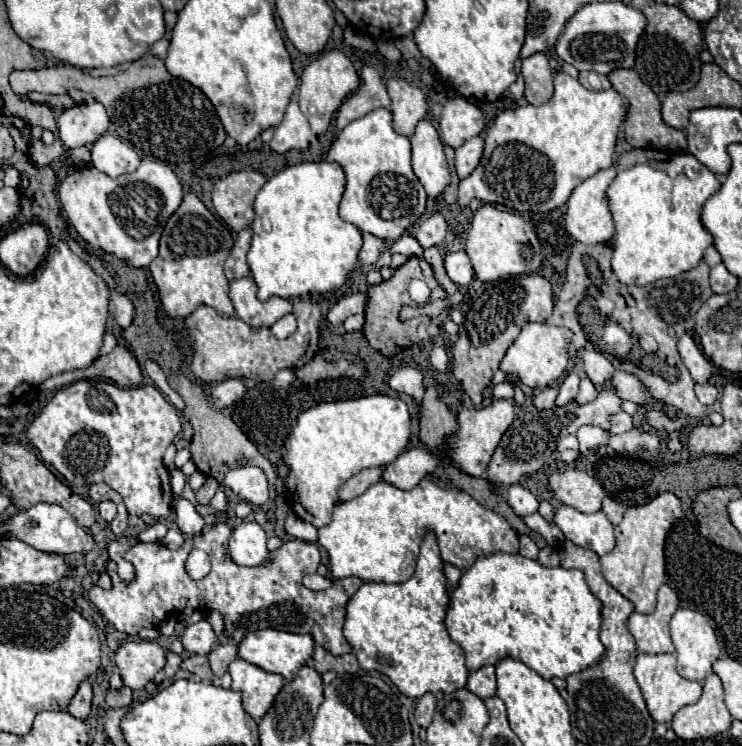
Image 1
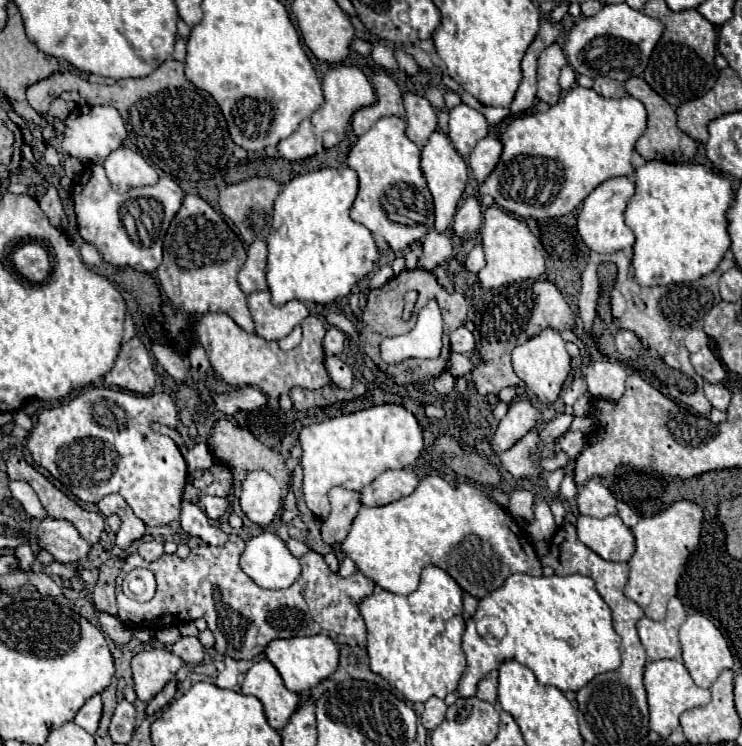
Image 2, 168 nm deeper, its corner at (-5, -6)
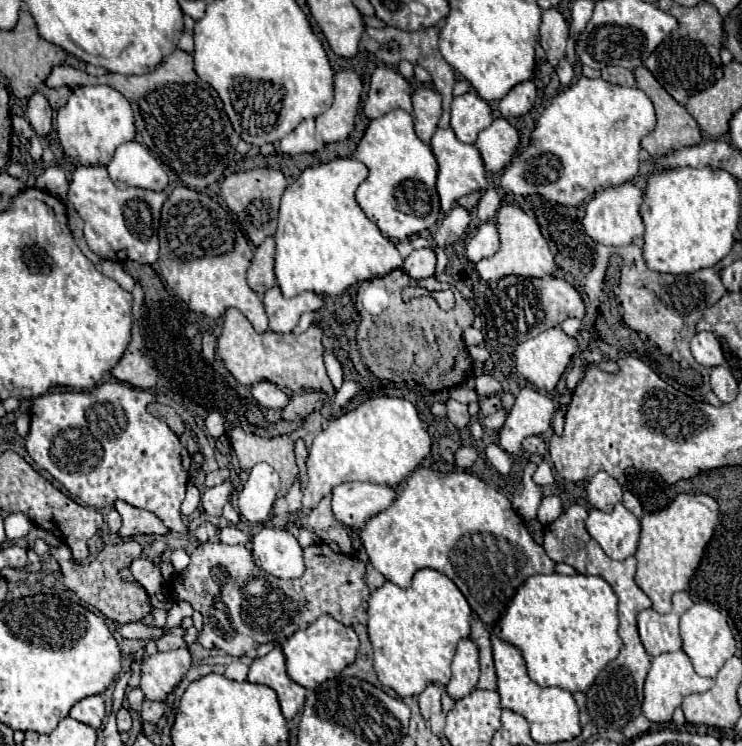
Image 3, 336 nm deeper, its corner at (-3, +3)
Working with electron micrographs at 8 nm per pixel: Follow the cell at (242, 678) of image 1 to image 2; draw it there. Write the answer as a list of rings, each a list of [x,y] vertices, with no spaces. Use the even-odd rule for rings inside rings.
[[[264,658],[250,666],[240,692],[256,696],[262,702],[266,720],[274,730],[280,730],[288,722],[300,700],[296,692],[290,692],[284,686],[278,670]]]

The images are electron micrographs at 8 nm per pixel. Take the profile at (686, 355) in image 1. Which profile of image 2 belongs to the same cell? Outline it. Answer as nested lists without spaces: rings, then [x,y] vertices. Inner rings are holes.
[[[708,346],[700,348],[696,354],[690,354],[690,362],[692,362],[694,370],[696,370],[706,382],[718,384],[718,382],[722,382],[724,376],[726,376],[724,366],[720,364],[720,360],[714,356],[714,352],[712,352]]]

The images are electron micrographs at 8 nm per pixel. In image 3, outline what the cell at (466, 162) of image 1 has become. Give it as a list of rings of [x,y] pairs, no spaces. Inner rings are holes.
[[[504,117],[496,119],[490,127],[486,127],[476,141],[484,165],[490,173],[500,173],[512,159],[514,151],[520,143],[520,131],[510,125]]]

